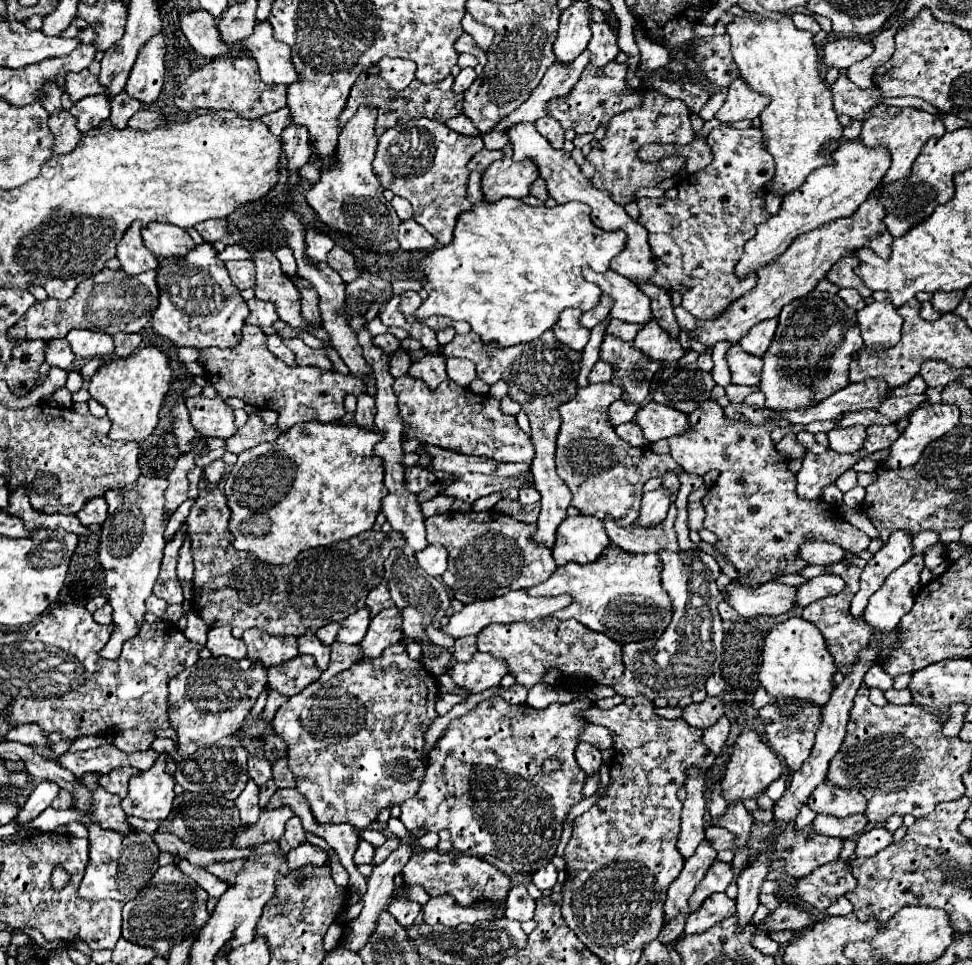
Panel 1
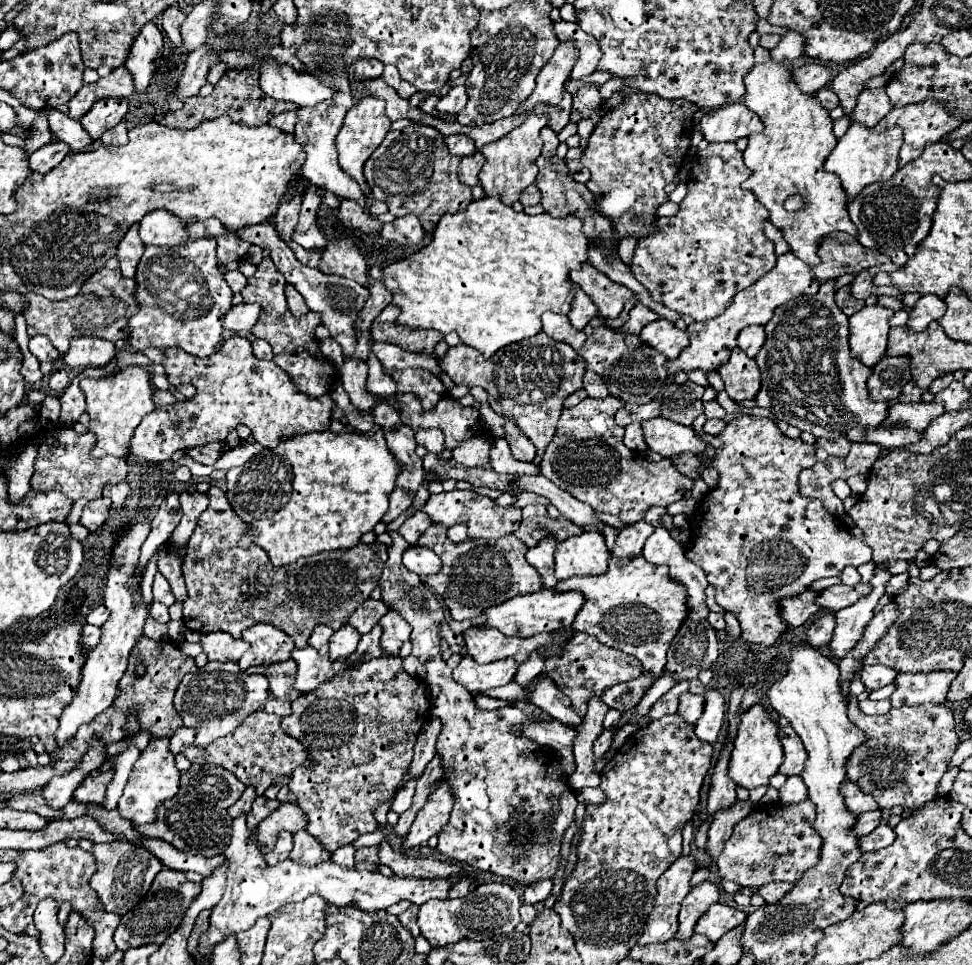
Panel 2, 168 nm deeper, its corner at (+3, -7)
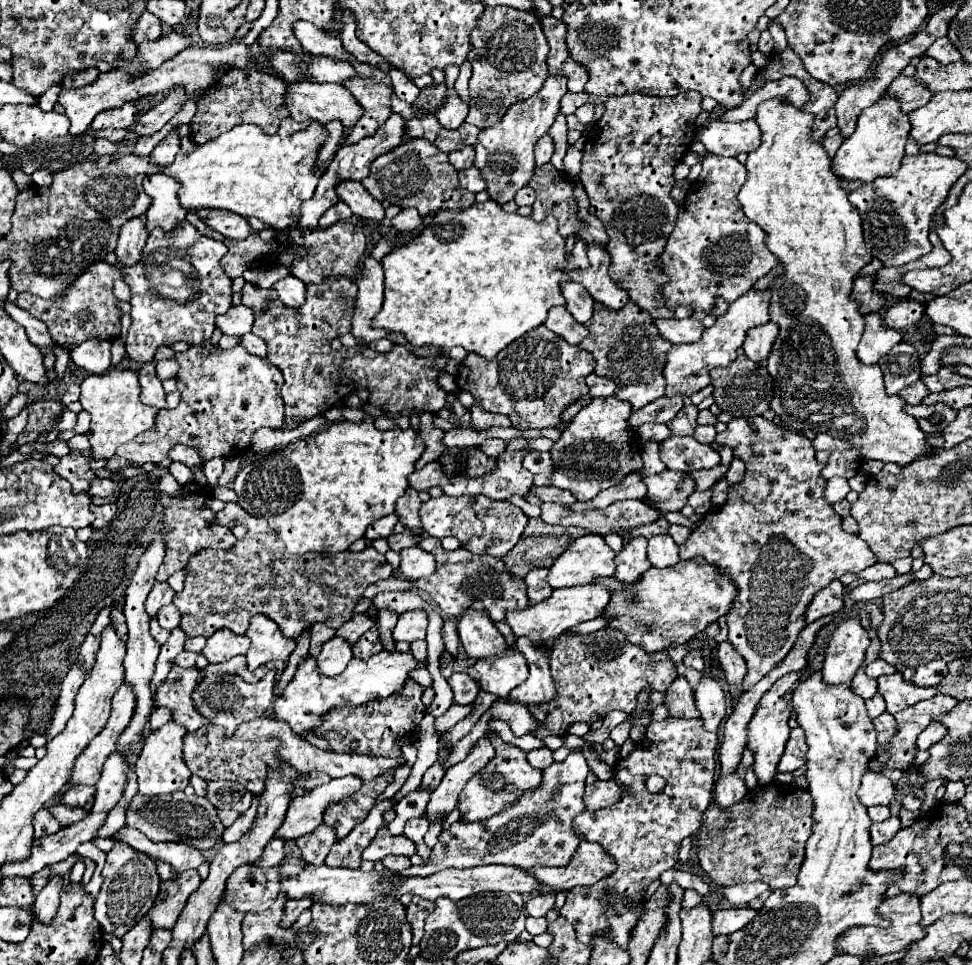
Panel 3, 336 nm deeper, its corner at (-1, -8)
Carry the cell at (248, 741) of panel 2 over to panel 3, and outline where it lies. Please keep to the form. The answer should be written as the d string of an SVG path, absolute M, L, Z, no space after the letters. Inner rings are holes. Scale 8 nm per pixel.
M273 717L253 719L249 723L241 723L231 737L223 737L217 725L205 725L193 733L187 733L183 739L183 759L191 771L197 771L205 781L213 779L229 779L241 783L253 795L261 795L265 789L265 775L269 767L277 767L277 759L285 759L289 767L297 767L297 771L313 773L321 771L331 777L357 775L361 779L373 779L385 773L391 767L399 767L405 759L387 759L387 757L371 757L371 755L345 755L335 751L325 751L309 743L307 739L297 739L293 731L289 731L287 723ZM205 763L205 767L201 767Z

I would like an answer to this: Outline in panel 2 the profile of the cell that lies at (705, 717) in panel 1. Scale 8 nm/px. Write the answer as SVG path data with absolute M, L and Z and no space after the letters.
M683 692L679 696L679 714L681 714L681 718L685 718L685 722L695 724L697 718L701 716L701 710L703 710L703 696L701 694Z

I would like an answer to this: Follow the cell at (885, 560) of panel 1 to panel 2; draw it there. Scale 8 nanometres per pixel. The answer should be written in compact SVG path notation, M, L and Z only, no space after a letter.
M875 570L873 580L869 582L873 586L871 594L861 598L861 602L855 602L845 610L835 612L835 630L829 642L829 652L833 658L841 660L861 640L867 622L873 618L873 608L877 606L879 598L885 594L885 584L889 582L889 578L891 574L887 570Z

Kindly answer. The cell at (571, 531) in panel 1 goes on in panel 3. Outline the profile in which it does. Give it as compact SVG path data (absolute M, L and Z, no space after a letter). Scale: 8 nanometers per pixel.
M597 533L577 537L553 563L547 583L553 589L587 585L597 577L611 577L615 551Z

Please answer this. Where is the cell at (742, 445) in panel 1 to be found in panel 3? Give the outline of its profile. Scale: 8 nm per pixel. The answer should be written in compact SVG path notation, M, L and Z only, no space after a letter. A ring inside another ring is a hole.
M741 417L733 419L727 429L717 435L717 443L729 445L733 449L735 457L745 463L745 475L743 481L729 487L727 501L723 505L711 507L711 511L703 515L691 537L681 545L679 557L691 559L701 555L719 567L721 573L729 575L737 587L733 607L727 613L727 625L729 641L745 657L749 667L743 687L747 691L791 651L799 631L807 625L803 613L813 595L827 587L833 579L839 579L845 573L859 573L877 559L865 541L841 529L841 517L827 501L821 499L825 481L819 477L819 471L823 465L815 459L815 447L811 439L799 433L783 431L773 421L763 417ZM783 433L789 437L783 439Z

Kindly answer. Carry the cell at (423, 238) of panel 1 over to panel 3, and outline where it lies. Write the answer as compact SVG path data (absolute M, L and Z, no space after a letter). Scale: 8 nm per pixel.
M401 209L401 213L391 221L397 231L417 231L421 225L421 217L415 209Z

